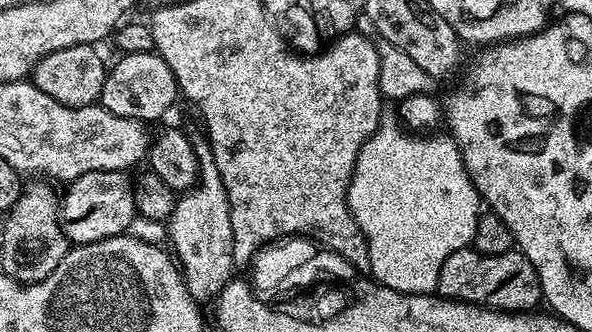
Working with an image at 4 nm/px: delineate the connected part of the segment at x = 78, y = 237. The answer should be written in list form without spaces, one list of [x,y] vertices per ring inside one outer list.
[[[96,170],[69,181],[67,188],[70,189],[60,200],[60,232],[71,245],[121,236],[131,227],[136,213],[134,184],[128,177],[126,172]]]

